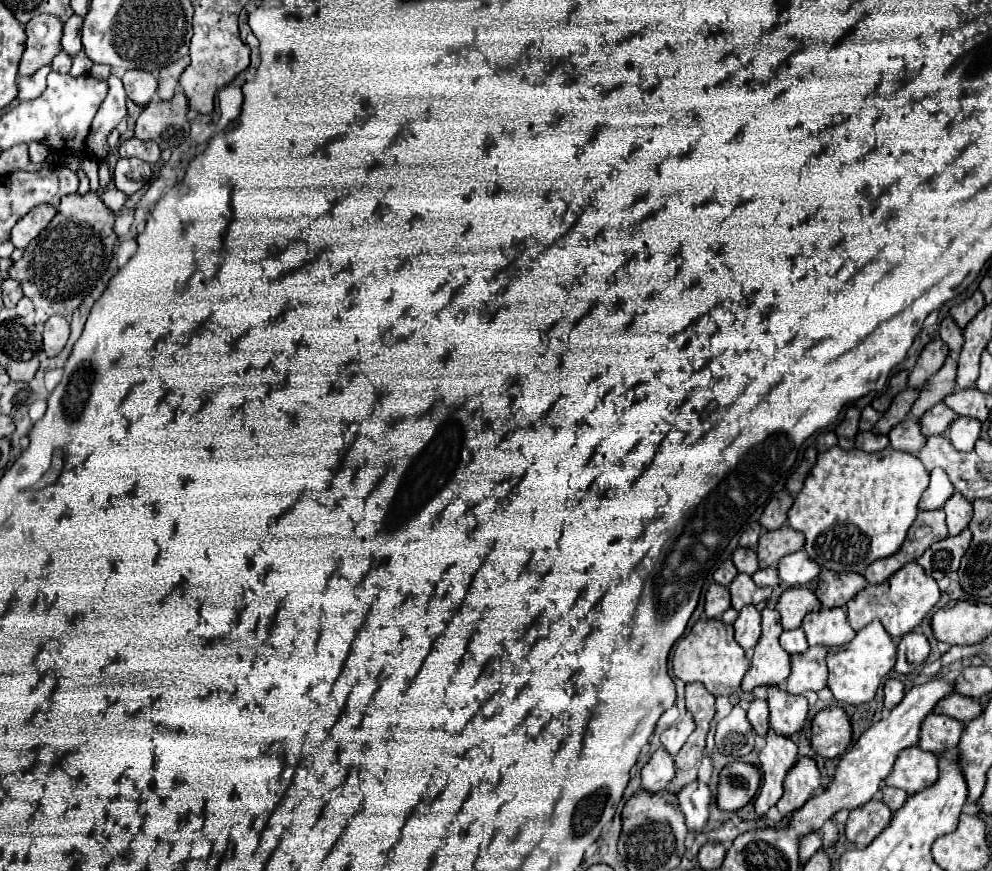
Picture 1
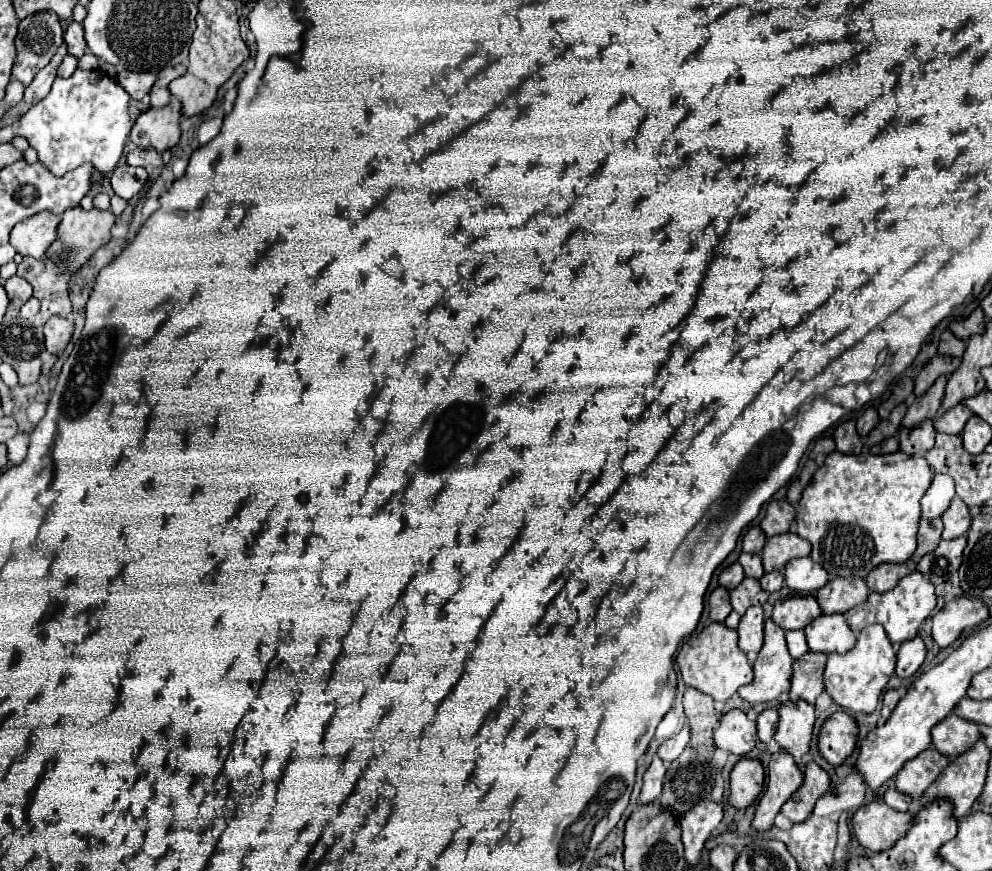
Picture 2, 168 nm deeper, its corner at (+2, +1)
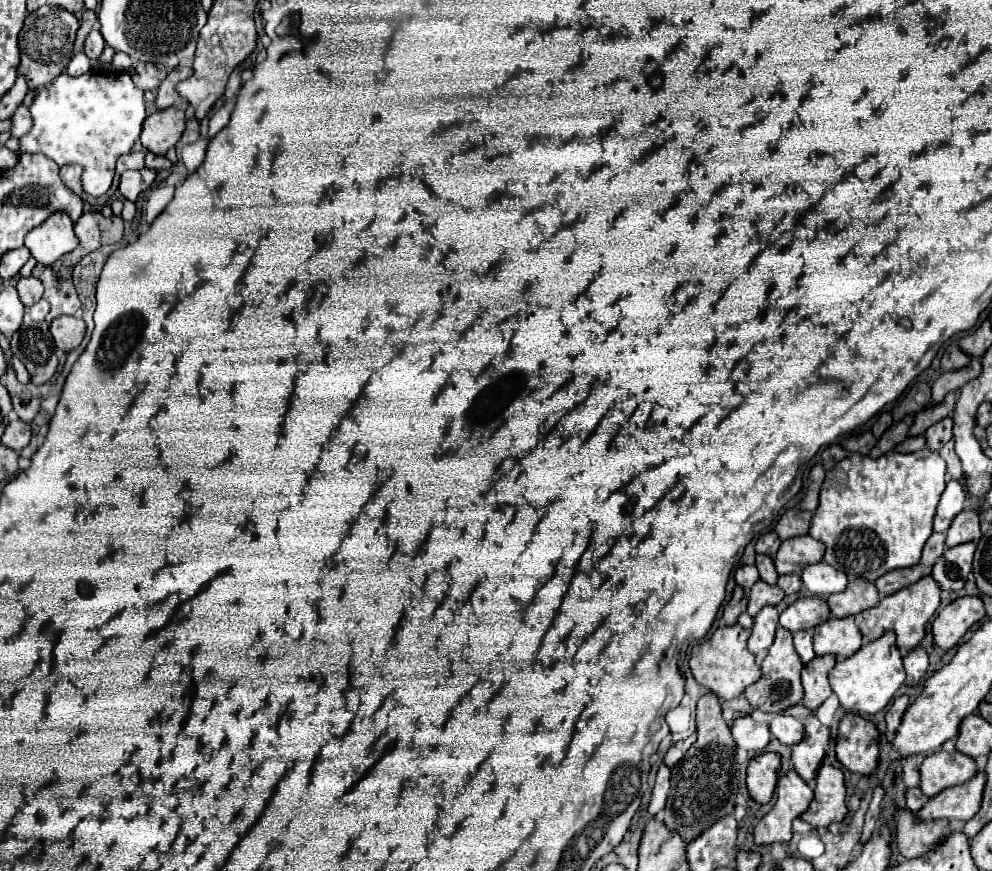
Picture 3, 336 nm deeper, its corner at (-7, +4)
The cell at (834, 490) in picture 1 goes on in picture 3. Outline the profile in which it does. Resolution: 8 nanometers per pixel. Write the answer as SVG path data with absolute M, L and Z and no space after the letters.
M926 448L912 454L900 454L890 450L876 460L864 454L850 454L826 472L820 488L820 504L812 518L810 536L824 542L824 560L840 568L848 578L864 578L874 582L890 570L908 568L920 560L920 552L928 536L932 534L936 504L946 486L946 462L940 458L940 454Z

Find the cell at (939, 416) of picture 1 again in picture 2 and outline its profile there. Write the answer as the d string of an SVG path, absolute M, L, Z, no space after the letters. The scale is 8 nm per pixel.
M957 405L951 411L945 411L945 415L941 419L935 421L935 429L943 431L943 433L961 433L967 419L973 417L973 411L967 409L965 405Z

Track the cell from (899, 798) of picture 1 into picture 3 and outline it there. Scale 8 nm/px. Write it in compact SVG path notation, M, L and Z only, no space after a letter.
M908 788L906 790L906 806L908 806L908 810L918 812L926 802L928 802L928 796L924 796L920 792L920 788Z

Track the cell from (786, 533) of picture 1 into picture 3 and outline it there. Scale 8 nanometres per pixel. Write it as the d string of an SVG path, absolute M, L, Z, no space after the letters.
M810 534L788 538L780 544L774 564L778 574L792 574L800 572L806 564L820 562L824 556L824 544L820 540L814 540Z

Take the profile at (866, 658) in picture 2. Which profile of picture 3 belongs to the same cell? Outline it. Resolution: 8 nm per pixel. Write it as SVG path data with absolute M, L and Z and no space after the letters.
M886 632L880 640L864 644L854 656L838 660L830 672L832 692L838 696L840 704L856 714L876 714L880 712L890 698L896 694L900 684L906 680L906 672L902 666L902 656L896 646L896 636Z

